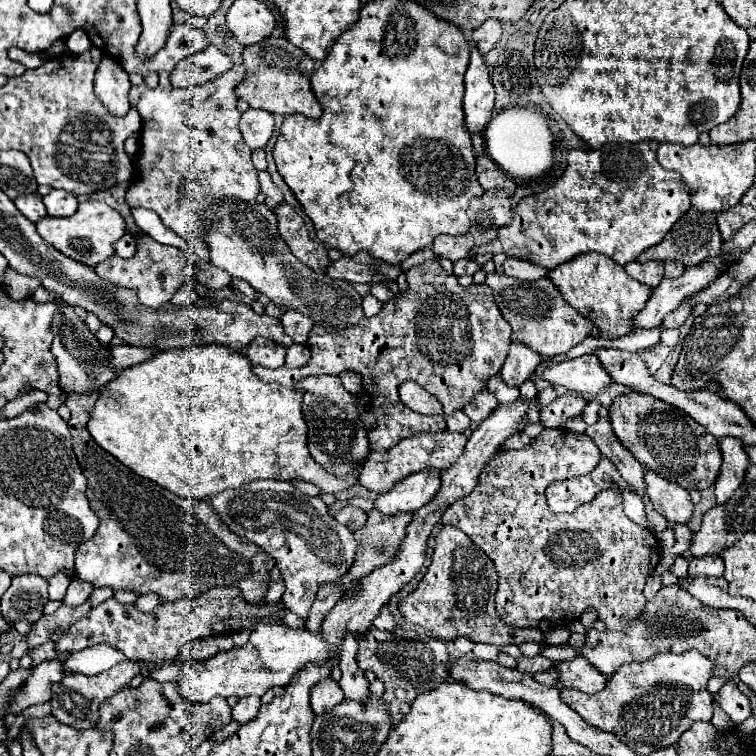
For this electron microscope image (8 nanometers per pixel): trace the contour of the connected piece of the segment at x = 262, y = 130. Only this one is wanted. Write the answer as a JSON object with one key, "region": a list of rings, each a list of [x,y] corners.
{"region":[[[249,108],[241,114],[239,128],[241,128],[243,140],[247,142],[249,148],[253,148],[253,150],[263,148],[273,134],[273,114]]]}

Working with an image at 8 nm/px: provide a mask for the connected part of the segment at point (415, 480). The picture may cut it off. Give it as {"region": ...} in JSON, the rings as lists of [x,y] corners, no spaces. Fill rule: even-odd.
{"region":[[[419,472],[415,476],[407,476],[407,480],[395,484],[391,492],[379,494],[375,508],[383,514],[417,512],[439,490],[439,474],[441,472]]]}

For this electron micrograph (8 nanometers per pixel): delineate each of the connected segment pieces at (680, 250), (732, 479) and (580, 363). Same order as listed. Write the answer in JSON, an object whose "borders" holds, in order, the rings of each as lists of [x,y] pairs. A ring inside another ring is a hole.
{"borders":[[[[691,208],[691,210],[687,210],[675,222],[675,226],[667,232],[667,236],[657,246],[645,250],[637,260],[639,262],[649,262],[649,260],[679,260],[685,266],[689,266],[689,264],[699,264],[701,260],[719,256],[721,250],[723,250],[723,240],[721,240],[719,230],[717,230],[715,214],[713,212],[701,212],[697,208]]],[[[725,436],[723,440],[719,440],[719,446],[723,452],[723,466],[715,482],[715,496],[717,496],[717,504],[723,504],[743,482],[743,472],[749,464],[749,456],[739,438]]],[[[595,354],[565,360],[547,370],[543,370],[543,364],[541,364],[537,366],[535,376],[549,380],[553,384],[559,384],[577,394],[599,394],[611,386],[611,376],[601,366]]]]}

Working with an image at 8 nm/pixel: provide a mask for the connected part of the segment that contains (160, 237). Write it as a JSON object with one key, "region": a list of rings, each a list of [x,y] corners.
{"region":[[[137,208],[137,210],[135,210],[135,212],[131,212],[131,214],[133,214],[133,218],[135,218],[137,226],[139,226],[145,234],[151,234],[157,242],[163,242],[165,245],[188,250],[186,241],[173,231],[166,228],[163,225],[163,222],[159,220],[159,216],[155,216],[155,212],[147,212],[147,210]]]}

